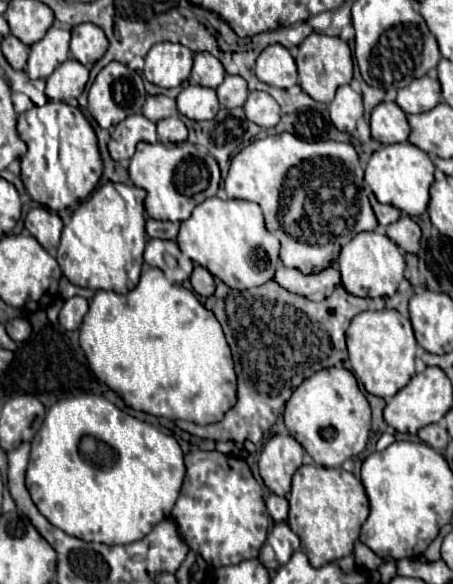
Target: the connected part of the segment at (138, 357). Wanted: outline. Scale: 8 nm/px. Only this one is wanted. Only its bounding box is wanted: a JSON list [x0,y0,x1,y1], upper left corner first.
[79,268,237,424]

